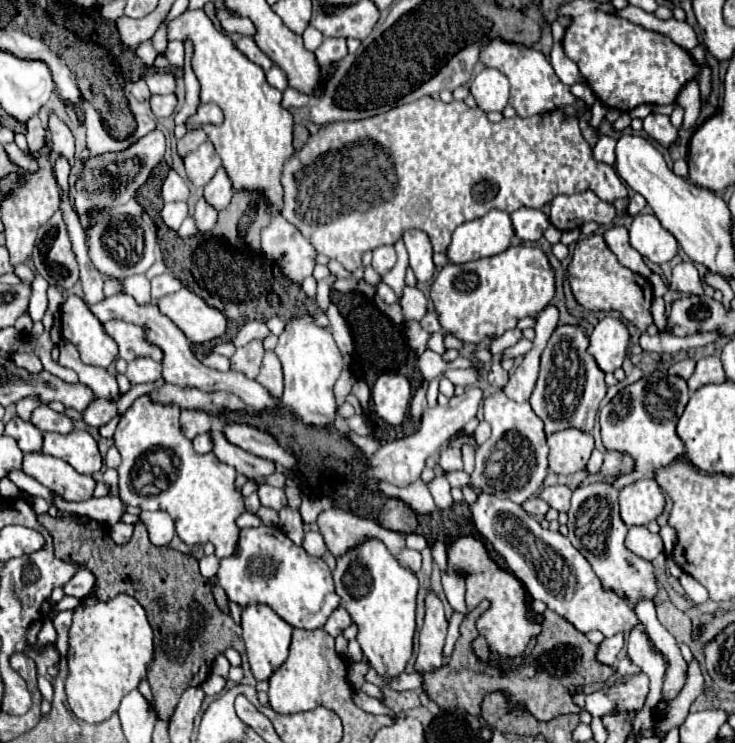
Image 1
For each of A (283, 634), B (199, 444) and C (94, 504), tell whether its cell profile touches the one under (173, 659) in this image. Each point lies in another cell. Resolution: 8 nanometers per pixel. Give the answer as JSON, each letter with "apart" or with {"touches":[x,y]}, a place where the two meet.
{"A":{"touches":[242,637]},"B":"apart","C":{"touches":[99,522]}}

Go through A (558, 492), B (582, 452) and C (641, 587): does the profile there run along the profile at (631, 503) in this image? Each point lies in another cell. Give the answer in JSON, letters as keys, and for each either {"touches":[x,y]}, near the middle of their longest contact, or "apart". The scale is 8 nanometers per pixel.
{"A":"apart","B":"apart","C":{"touches":[619,511]}}

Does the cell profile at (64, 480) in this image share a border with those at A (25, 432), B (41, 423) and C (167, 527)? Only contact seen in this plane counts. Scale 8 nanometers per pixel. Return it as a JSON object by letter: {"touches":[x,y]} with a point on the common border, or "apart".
{"A":{"touches":[32,452]},"B":"apart","C":"apart"}

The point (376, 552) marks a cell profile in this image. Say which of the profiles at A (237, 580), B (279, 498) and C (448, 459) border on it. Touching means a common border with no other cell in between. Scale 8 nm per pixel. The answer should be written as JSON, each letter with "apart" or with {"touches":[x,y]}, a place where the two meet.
{"A":{"touches":[335,588]},"B":"apart","C":"apart"}

